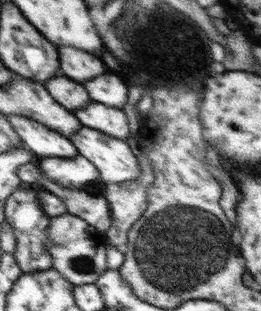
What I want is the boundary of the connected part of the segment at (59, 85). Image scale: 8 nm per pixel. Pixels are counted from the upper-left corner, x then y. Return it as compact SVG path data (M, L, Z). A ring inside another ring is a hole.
M64 74L54 75L44 85L52 98L69 111L74 112L91 101L85 86L64 76Z

